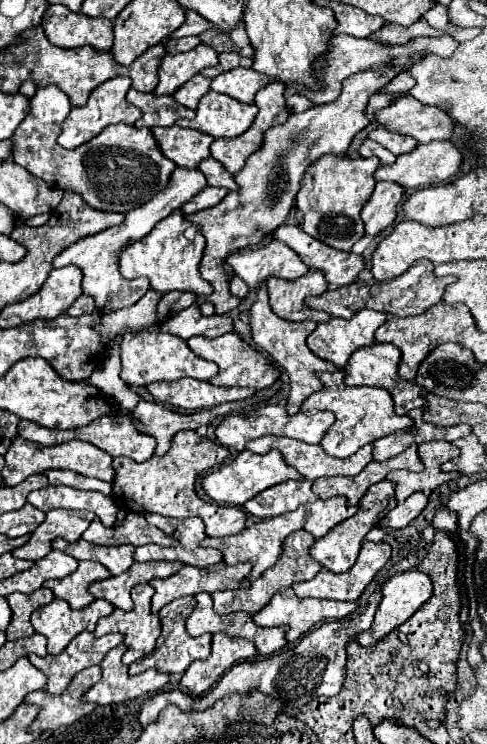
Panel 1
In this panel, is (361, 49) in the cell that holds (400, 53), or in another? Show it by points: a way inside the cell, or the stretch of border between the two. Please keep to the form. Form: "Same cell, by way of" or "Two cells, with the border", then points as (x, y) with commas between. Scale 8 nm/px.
Same cell, by way of (381, 52)

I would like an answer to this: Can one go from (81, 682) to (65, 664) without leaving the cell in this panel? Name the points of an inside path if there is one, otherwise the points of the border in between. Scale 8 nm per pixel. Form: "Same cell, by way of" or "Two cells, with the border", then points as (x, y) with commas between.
Two cells, with the border (45, 688), (48, 693), (59, 695), (67, 689), (75, 674), (91, 666), (100, 665)

